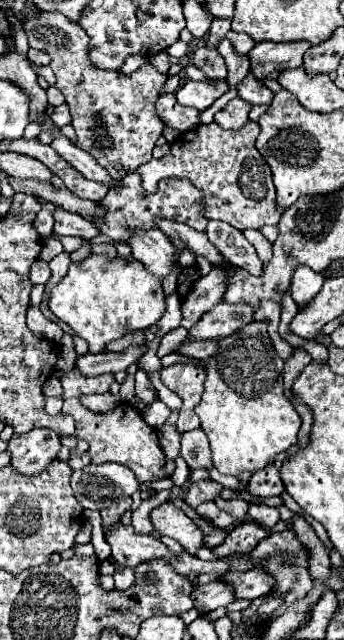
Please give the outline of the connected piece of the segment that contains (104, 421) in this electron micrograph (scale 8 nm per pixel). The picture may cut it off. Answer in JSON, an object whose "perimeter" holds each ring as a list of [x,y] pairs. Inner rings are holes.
{"perimeter":[[[65,399],[61,413],[67,413],[75,419],[77,437],[89,441],[89,453],[93,463],[121,463],[135,473],[139,483],[151,483],[165,477],[165,471],[161,469],[165,467],[167,459],[159,447],[157,433],[153,427],[147,425],[137,409],[121,409],[121,405],[117,405],[113,411],[93,413],[85,409],[79,399]]]}

